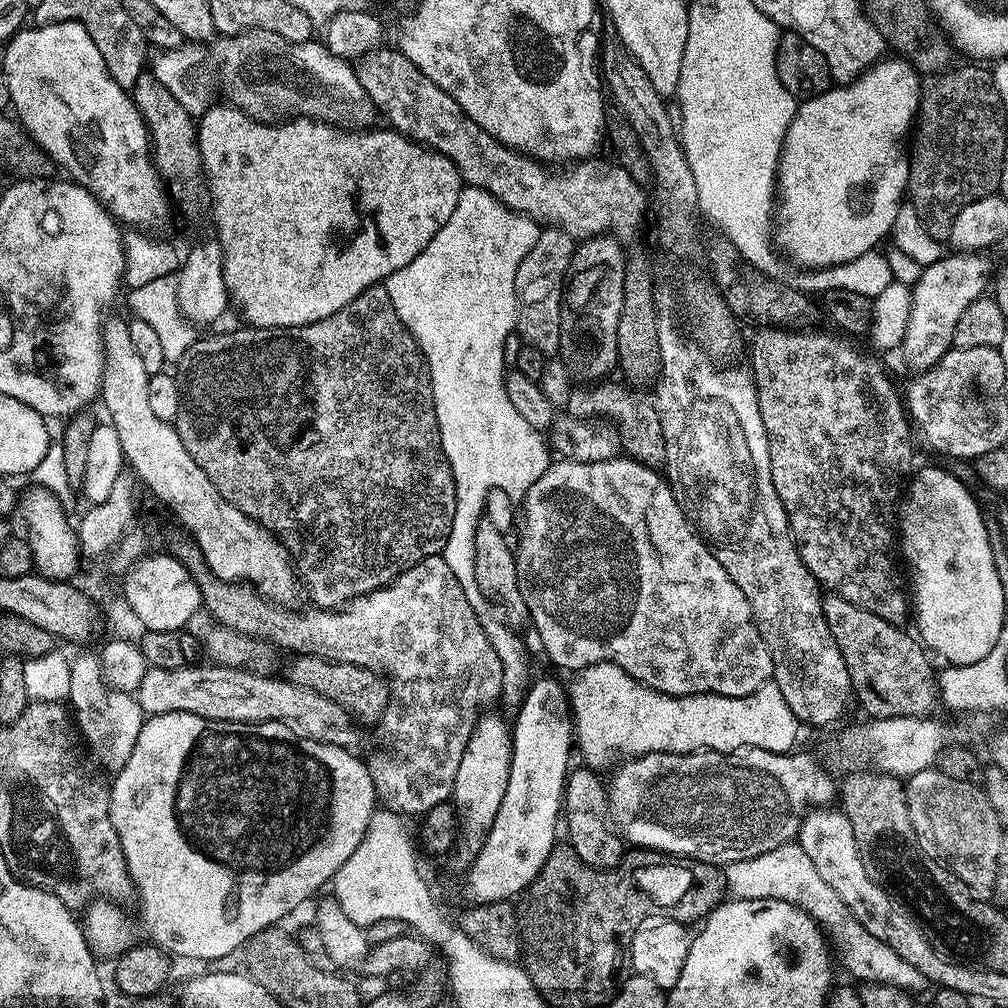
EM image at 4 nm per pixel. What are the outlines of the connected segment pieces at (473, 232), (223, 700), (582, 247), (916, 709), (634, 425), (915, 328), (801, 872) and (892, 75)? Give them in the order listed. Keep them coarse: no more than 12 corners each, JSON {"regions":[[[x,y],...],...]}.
{"regions":[[[486,190],[382,284],[428,364],[474,575],[488,492],[550,448],[506,398],[514,278],[541,225]],[[240,666],[149,668],[145,717],[278,722],[361,751],[338,702]],[[579,241],[559,359],[590,382],[618,364],[625,245]],[[835,594],[824,617],[868,718],[928,716],[929,653]],[[624,384],[576,386],[567,415],[607,418],[623,449],[664,463],[651,395]],[[979,251],[923,265],[902,353],[933,368],[994,267]],[[798,842],[723,865],[733,900],[809,912],[864,986],[929,987],[874,938]],[[881,58],[797,107],[779,247],[806,270],[889,239],[922,77]]]}

